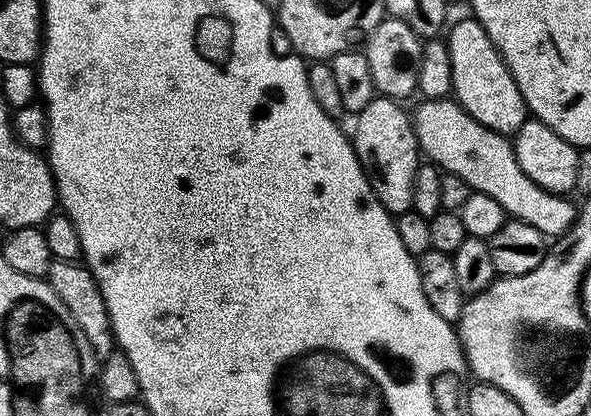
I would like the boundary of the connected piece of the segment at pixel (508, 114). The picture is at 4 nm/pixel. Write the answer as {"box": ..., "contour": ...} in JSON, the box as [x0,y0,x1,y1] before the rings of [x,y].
{"box":[445,18,529,134],"contour":[[[474,18],[459,20],[453,24],[446,29],[445,43],[449,62],[453,66],[451,90],[454,99],[470,116],[477,118],[477,122],[481,122],[489,130],[504,134],[518,132],[519,127],[529,118],[527,104],[523,101],[513,74],[493,46],[489,34],[485,34],[479,21]]]}

